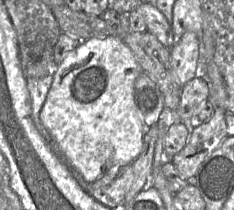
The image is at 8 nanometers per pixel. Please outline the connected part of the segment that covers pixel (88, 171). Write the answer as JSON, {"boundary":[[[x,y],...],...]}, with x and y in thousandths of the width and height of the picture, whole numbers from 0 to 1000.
{"boundary":[[[487,171],[346,195],[244,314],[167,567],[295,776],[380,876],[470,805],[560,786],[607,724],[624,600],[573,467],[577,386],[607,343],[560,233],[517,176]]]}

